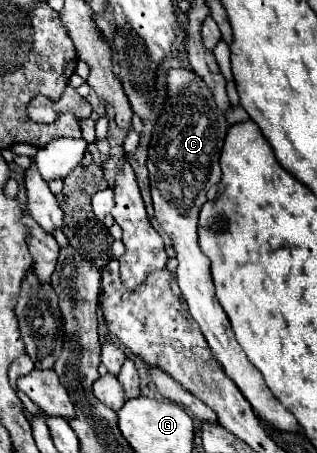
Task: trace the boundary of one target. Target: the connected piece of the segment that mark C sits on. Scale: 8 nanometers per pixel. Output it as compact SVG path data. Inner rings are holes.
M170 68L166 76L166 100L162 114L152 130L152 140L148 146L148 172L150 190L156 210L156 220L162 230L172 238L176 258L180 262L176 270L178 286L188 304L190 316L200 324L200 330L210 344L216 360L222 364L228 378L240 388L244 398L250 402L254 412L278 432L298 432L298 420L288 412L276 396L268 390L262 374L246 358L242 346L238 346L230 320L226 318L220 302L214 298L214 284L210 278L210 260L202 254L198 246L198 212L206 202L206 192L212 184L220 182L218 156L226 138L226 118L216 108L212 92L202 82L202 78L186 68Z

